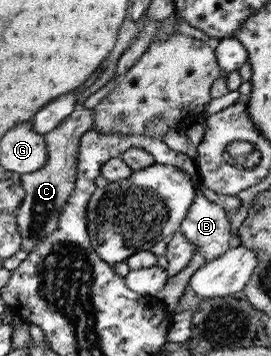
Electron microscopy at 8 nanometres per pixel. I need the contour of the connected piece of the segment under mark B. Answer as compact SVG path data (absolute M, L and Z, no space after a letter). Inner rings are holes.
M199 191L179 230L206 262L211 262L239 244L237 233L231 232L229 219L220 202L208 201Z

